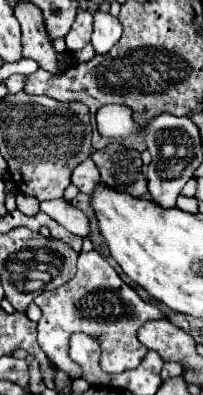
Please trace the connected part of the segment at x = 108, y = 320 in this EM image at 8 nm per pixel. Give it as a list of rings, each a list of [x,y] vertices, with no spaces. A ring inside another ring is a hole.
[[[88,251],[78,257],[78,273],[62,287],[54,291],[40,293],[34,303],[42,309],[42,319],[37,323],[37,341],[44,353],[52,357],[52,363],[64,369],[68,375],[80,377],[82,371],[72,365],[68,357],[68,337],[72,333],[84,331],[92,337],[98,337],[102,343],[100,367],[106,373],[122,373],[136,369],[146,355],[146,347],[136,339],[136,331],[150,319],[160,319],[164,313],[154,305],[140,299],[140,295],[126,285],[114,267],[98,253]]]

